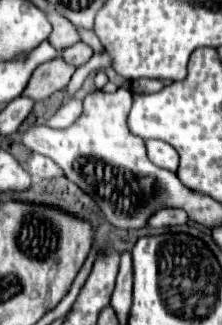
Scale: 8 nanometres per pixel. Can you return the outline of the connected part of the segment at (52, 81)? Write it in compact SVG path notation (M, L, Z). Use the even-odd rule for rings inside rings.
M54 58L50 62L44 62L42 66L38 66L28 82L28 86L24 88L22 96L28 96L34 102L46 100L48 96L52 96L58 90L64 90L74 74L74 66L68 66L62 58Z

